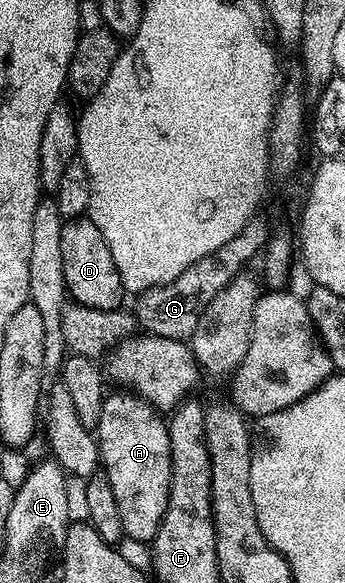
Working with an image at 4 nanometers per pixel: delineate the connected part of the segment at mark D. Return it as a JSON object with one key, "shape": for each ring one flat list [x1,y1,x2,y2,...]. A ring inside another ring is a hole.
{"shape":[[87,215,64,222,62,271,68,296,75,304,101,311,119,309,125,304,123,301,124,297,126,298,126,290,118,275,118,267,114,267,114,255,110,255,110,247,106,247,106,239,102,239,102,231,98,231,92,218]]}

